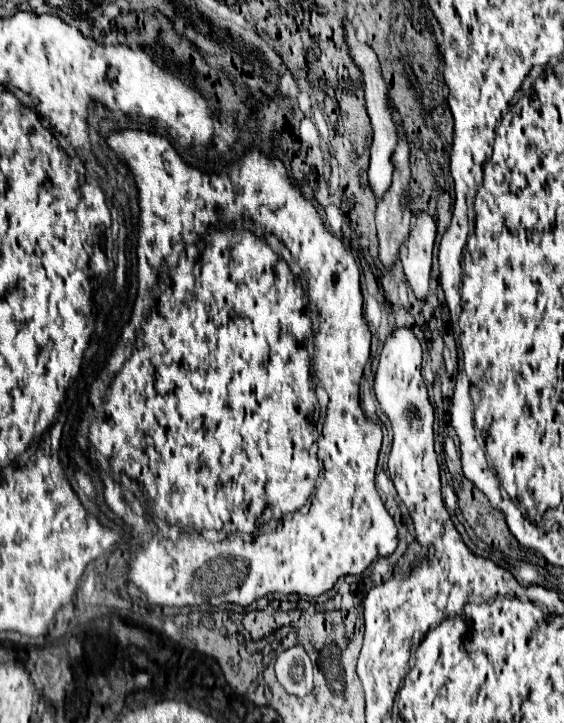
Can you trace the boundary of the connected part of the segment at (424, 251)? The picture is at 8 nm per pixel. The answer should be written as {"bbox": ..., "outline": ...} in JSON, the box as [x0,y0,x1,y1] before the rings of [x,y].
{"bbox":[400,212,436,300],"outline":[[[414,212],[414,224],[410,226],[410,234],[400,246],[400,262],[404,266],[404,274],[416,294],[416,298],[424,300],[430,290],[430,266],[432,266],[432,248],[436,238],[436,224],[430,214]]]}

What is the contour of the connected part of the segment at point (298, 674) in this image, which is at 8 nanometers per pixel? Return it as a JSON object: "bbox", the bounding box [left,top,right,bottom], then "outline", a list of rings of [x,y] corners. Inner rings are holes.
{"bbox":[274,646,312,696],"outline":[[[292,646],[276,654],[274,670],[278,682],[284,686],[288,694],[308,696],[312,694],[312,662],[302,646]]]}

